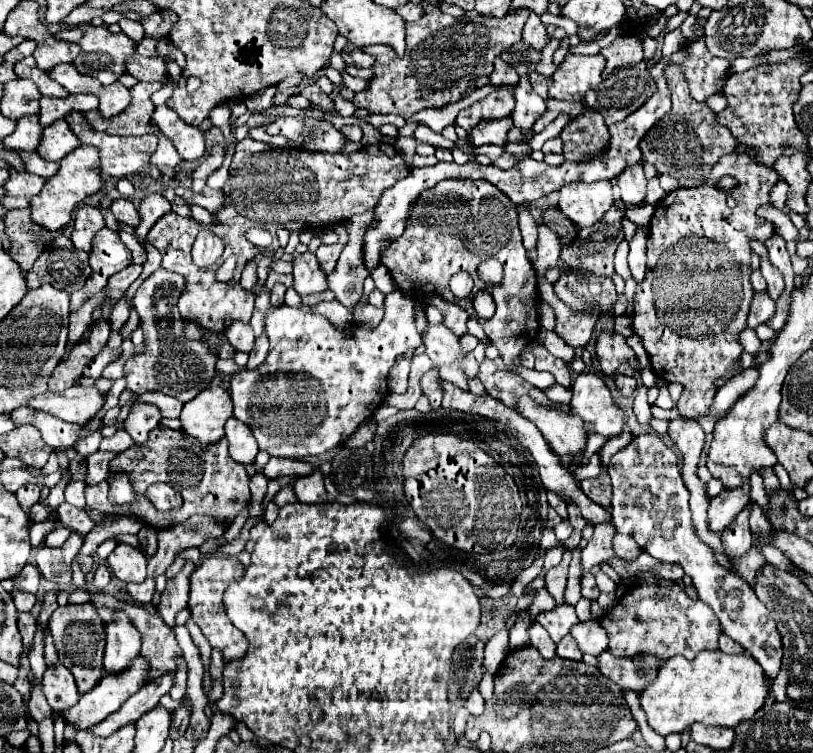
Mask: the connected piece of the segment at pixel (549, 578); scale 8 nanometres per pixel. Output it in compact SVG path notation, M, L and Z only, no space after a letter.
M564 551L562 561L546 573L546 589L548 589L550 595L556 599L558 605L564 603L564 587L566 587L566 577L568 577L570 559L572 559L572 553L570 553L570 551Z

